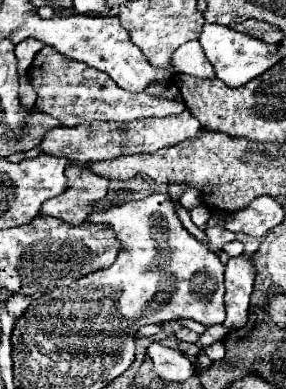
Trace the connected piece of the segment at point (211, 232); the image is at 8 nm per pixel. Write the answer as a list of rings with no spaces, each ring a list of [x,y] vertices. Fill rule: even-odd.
[[[212,218],[208,224],[210,224],[210,226],[208,226],[206,234],[208,234],[208,240],[210,240],[210,248],[212,248],[214,252],[220,252],[226,242],[236,240],[236,234],[234,234],[234,232],[228,232],[228,230],[224,230],[224,228],[220,228],[214,218]]]

